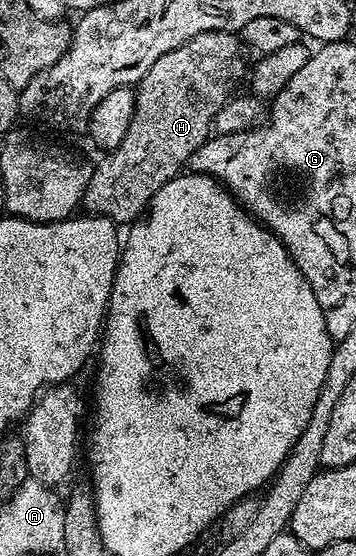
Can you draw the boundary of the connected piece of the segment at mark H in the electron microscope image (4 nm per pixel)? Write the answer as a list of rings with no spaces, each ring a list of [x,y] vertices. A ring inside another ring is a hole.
[[[233,31],[200,33],[172,49],[172,53],[164,53],[136,84],[134,112],[124,141],[93,164],[81,206],[89,214],[102,215],[116,225],[135,222],[150,206],[152,197],[168,181],[183,174],[192,153],[211,138],[216,113],[247,74],[248,63],[242,60],[242,54],[241,38]]]

